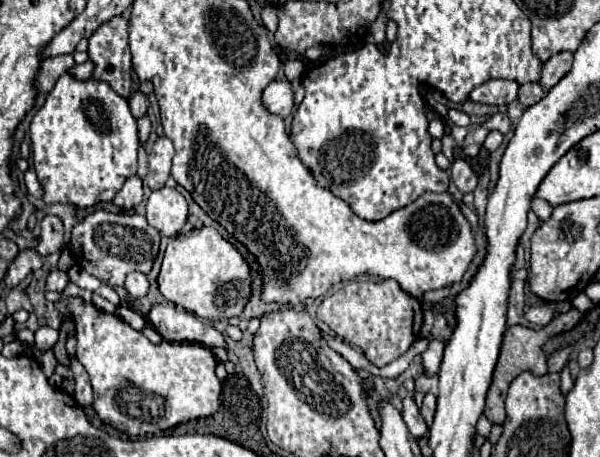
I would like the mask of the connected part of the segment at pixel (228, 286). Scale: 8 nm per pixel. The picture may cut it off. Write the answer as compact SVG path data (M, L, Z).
M203 226L189 234L179 234L167 244L159 274L159 290L175 306L217 322L243 312L251 296L251 268L243 254L229 240L221 238L213 226Z

